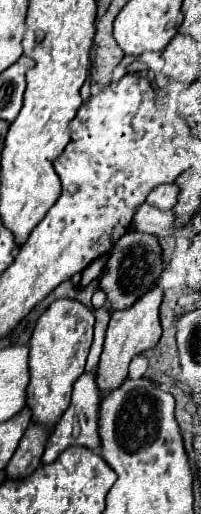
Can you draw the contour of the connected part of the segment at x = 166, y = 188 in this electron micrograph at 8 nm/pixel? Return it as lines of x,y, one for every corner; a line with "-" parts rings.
176,184
156,186
156,190
152,190
152,194
148,194
148,202
160,210
172,210
176,204
176,198
178,198
178,186

